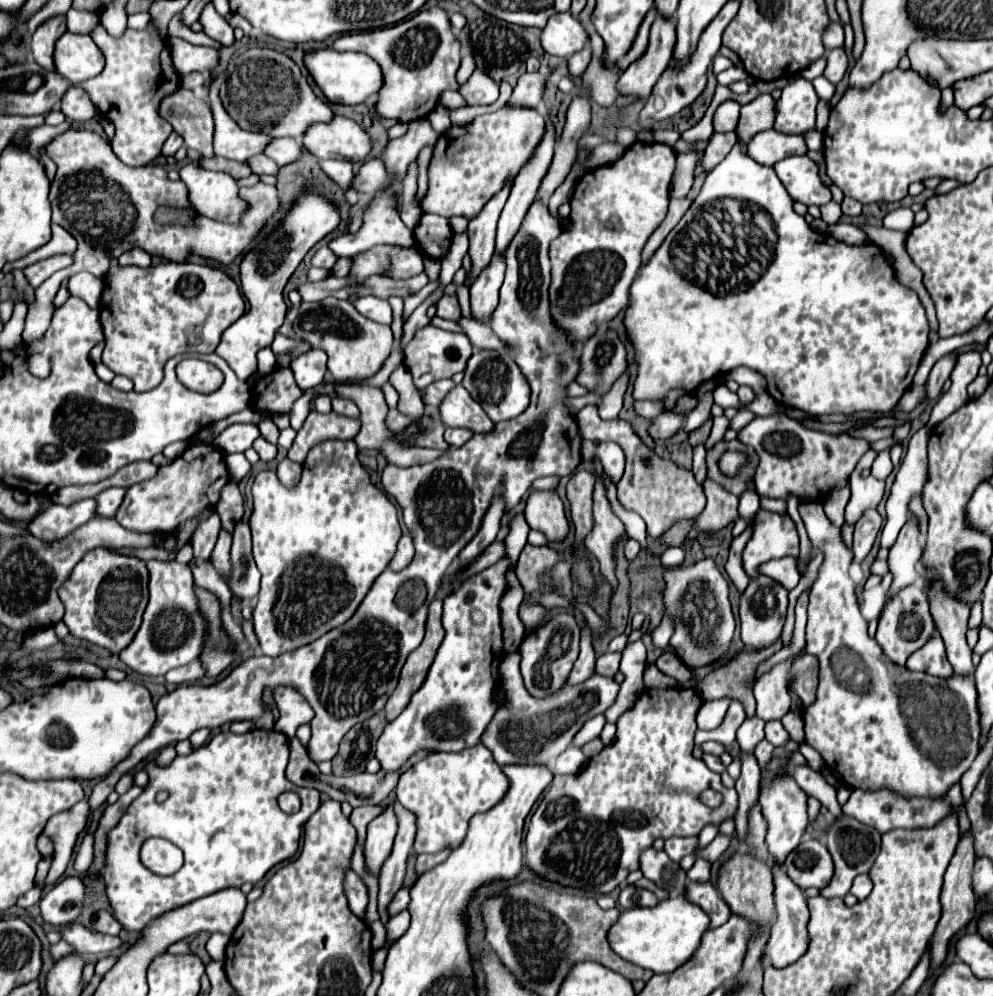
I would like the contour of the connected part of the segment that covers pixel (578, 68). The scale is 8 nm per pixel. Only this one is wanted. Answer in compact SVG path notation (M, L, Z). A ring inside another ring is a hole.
M585 47L583 51L575 53L575 55L569 59L569 73L571 73L571 77L581 75L581 73L585 71L585 67L589 65L589 61L591 61L591 47Z

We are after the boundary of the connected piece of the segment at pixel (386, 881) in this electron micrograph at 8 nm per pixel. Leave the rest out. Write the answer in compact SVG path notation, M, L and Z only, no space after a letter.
M395 803L395 811L399 815L399 831L393 843L393 851L387 857L387 861L381 867L379 873L379 915L381 915L381 923L387 925L391 915L389 915L389 903L393 901L395 893L403 887L405 881L405 871L407 871L407 855L411 851L411 843L415 837L415 817L411 815L411 811L405 811L403 807L399 807L399 803Z

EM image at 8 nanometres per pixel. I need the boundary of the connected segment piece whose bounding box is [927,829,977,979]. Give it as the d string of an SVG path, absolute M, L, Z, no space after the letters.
M971 829L965 831L957 843L957 849L955 849L955 855L947 867L947 873L945 873L945 883L943 883L943 891L941 891L941 905L943 905L943 915L937 923L937 929L929 941L929 947L927 947L927 953L931 955L931 967L929 967L929 975L927 979L931 979L935 975L935 971L945 963L947 959L947 951L949 951L949 941L951 937L961 931L973 917L975 917L975 903L977 903L977 895L973 891L973 867L975 867L975 861L977 861L977 855L975 855L975 849L973 849L973 833Z

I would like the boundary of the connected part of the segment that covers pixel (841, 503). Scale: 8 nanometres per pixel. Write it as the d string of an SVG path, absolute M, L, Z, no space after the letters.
M849 485L845 489L837 489L837 491L831 491L823 503L823 509L827 513L827 517L831 519L831 523L835 527L841 527L843 525L843 511L845 511L845 505L849 501Z

